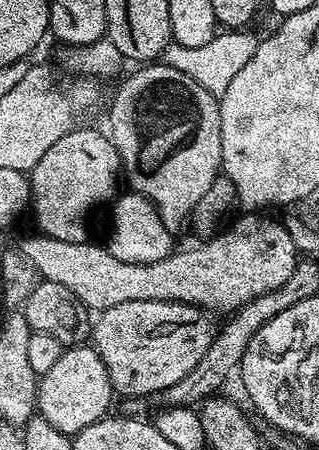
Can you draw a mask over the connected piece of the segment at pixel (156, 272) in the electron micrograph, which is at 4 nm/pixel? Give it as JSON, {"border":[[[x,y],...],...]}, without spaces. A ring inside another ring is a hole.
{"border":[[[251,210],[247,216],[239,216],[227,229],[224,227],[208,244],[199,244],[196,248],[187,248],[184,252],[172,251],[170,256],[161,258],[161,262],[134,264],[121,262],[121,258],[113,258],[102,243],[57,242],[57,238],[49,238],[42,234],[34,234],[21,244],[25,258],[36,268],[38,275],[49,282],[57,282],[72,292],[92,313],[98,314],[106,308],[120,305],[121,302],[181,302],[192,304],[198,308],[206,308],[212,314],[227,312],[233,314],[242,304],[248,304],[254,296],[269,294],[289,282],[295,272],[297,253],[291,235],[287,233],[286,223],[278,224],[270,220],[270,215]]]}

